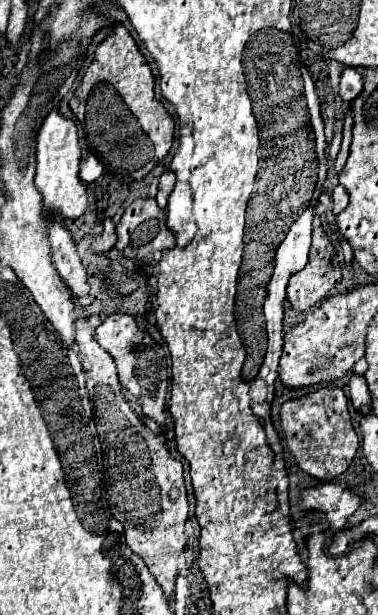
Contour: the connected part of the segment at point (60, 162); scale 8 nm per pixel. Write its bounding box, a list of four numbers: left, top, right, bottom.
[36,110,88,218]

